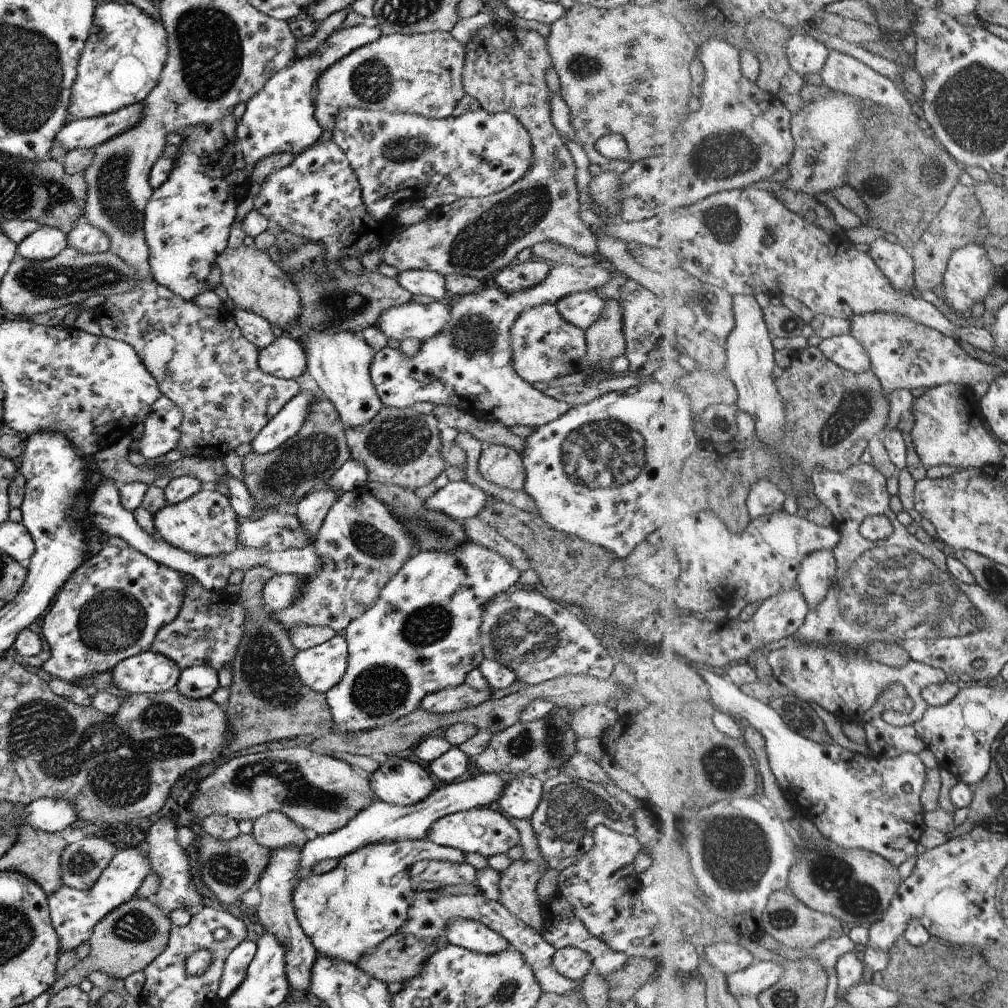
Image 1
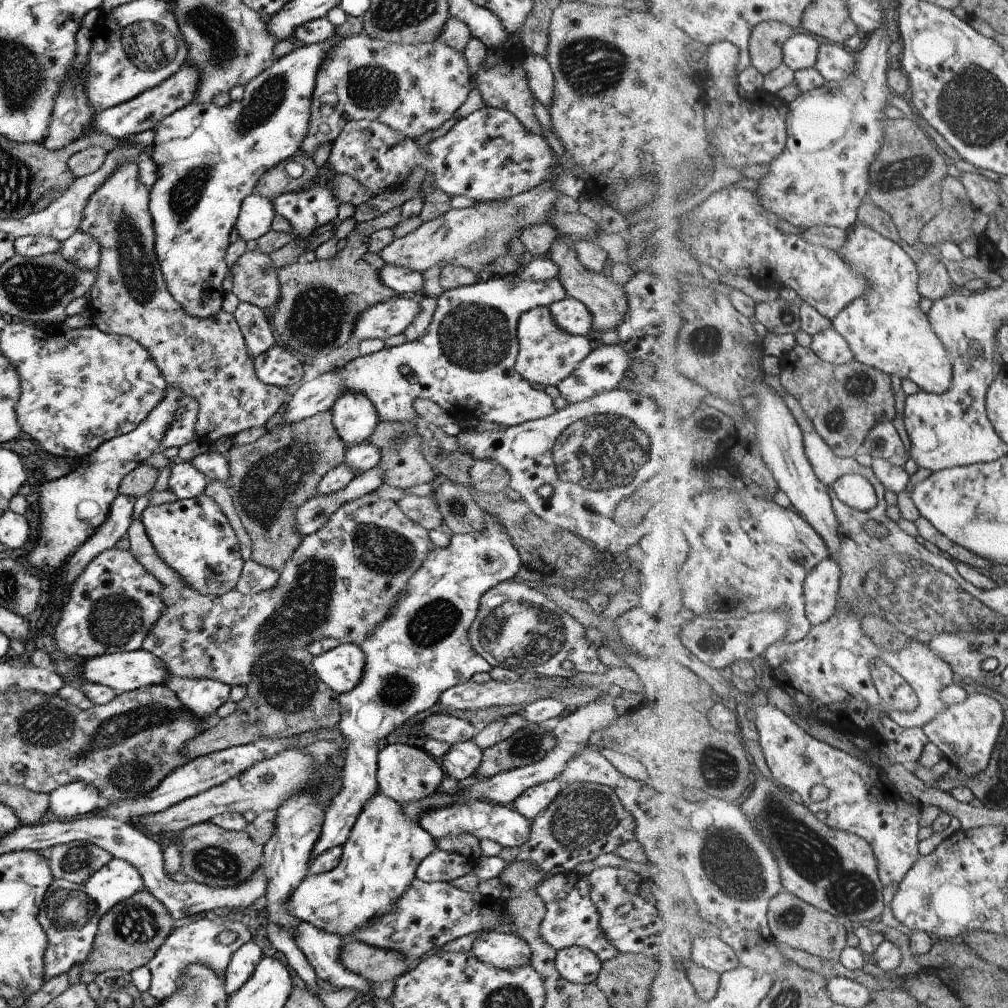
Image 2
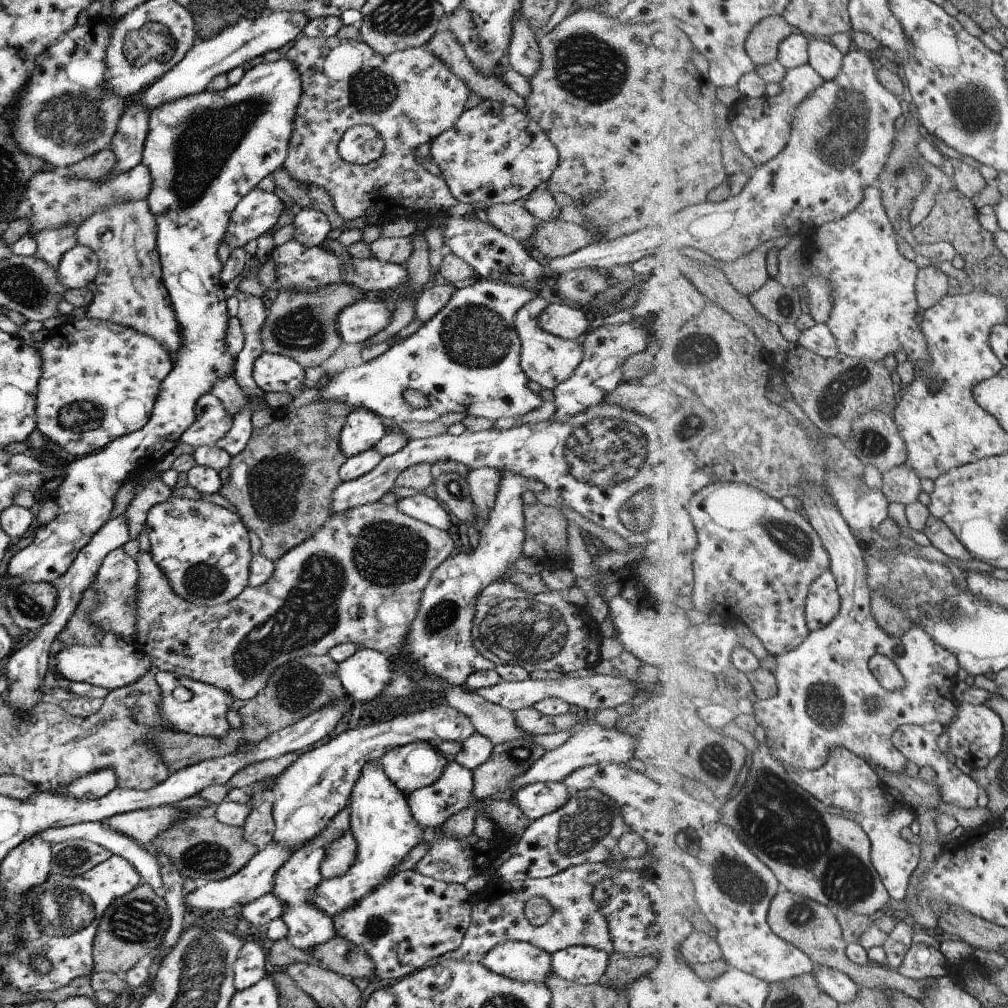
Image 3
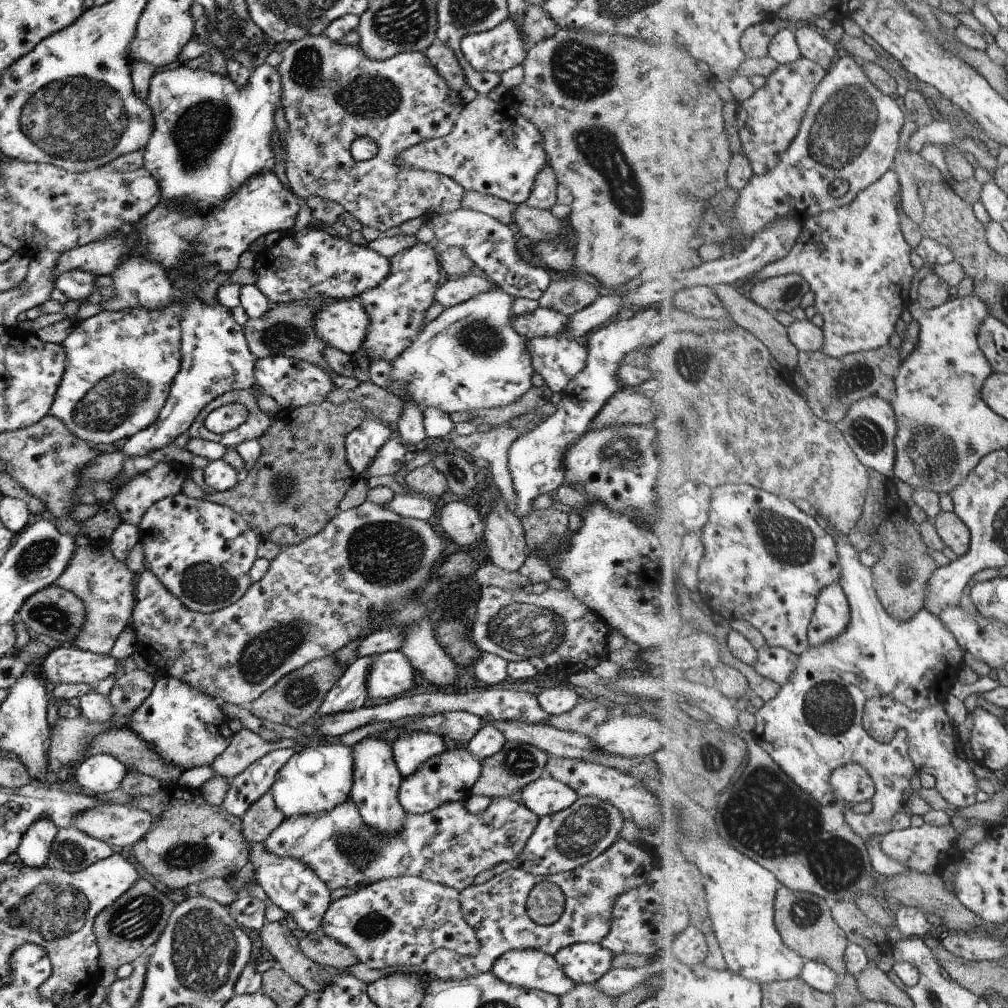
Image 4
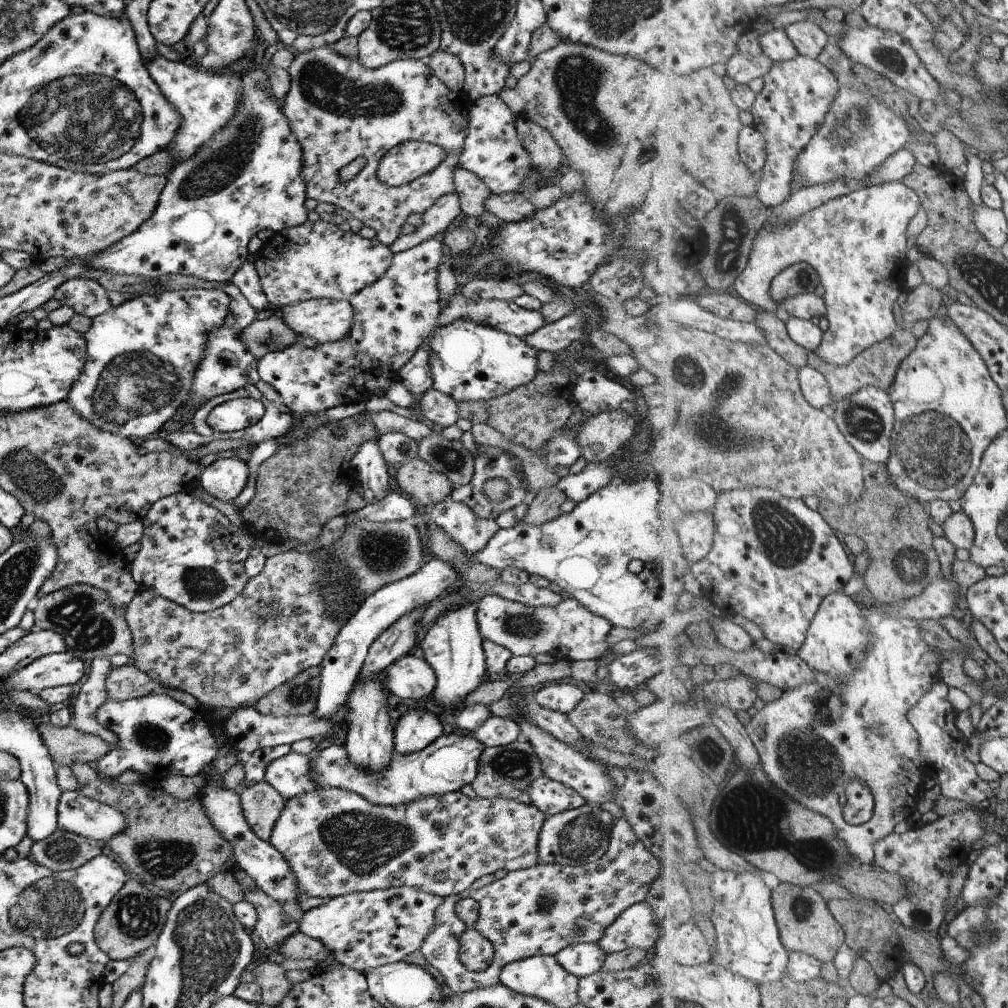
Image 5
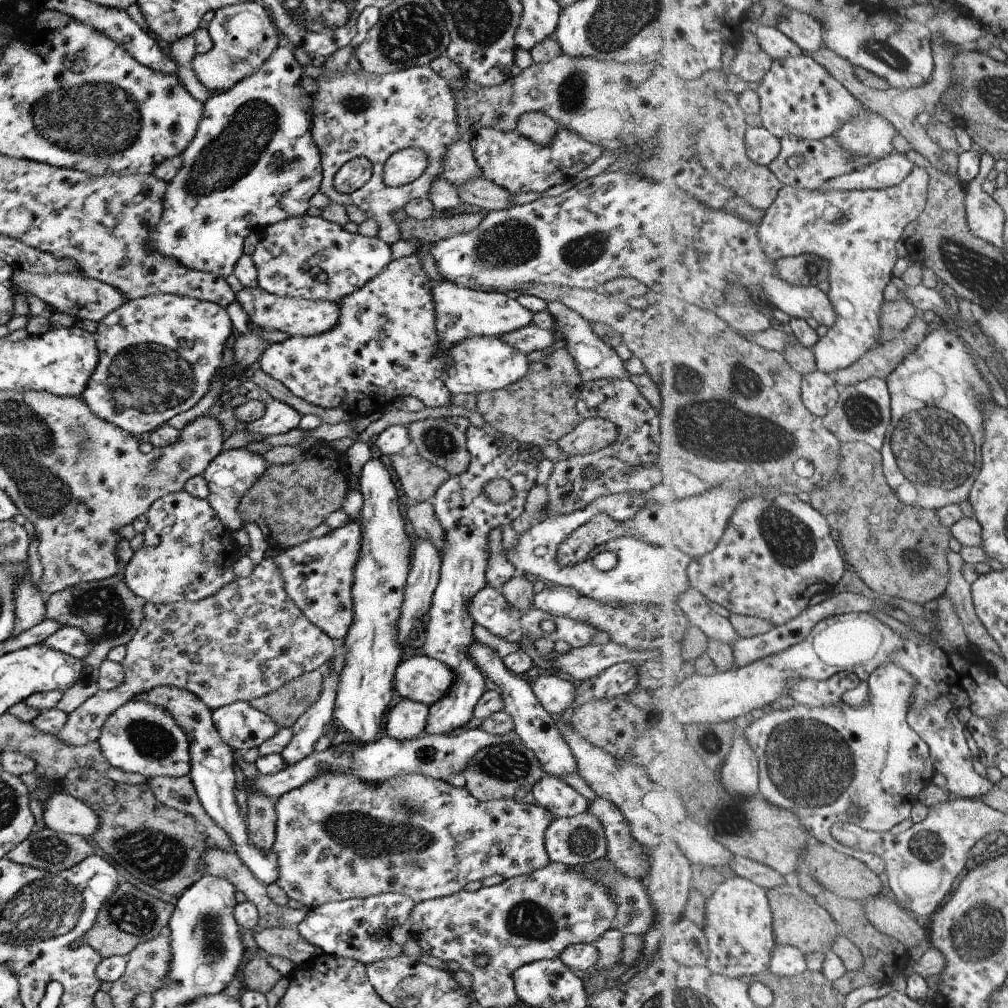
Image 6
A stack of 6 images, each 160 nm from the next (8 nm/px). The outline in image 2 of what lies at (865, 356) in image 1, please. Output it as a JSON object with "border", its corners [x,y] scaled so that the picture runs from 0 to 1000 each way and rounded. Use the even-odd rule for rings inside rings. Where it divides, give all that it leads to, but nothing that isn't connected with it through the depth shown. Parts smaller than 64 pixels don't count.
{"border":[[[828,324],[816,326],[805,334],[803,343],[818,359],[836,361],[848,357],[843,341],[828,327]]]}

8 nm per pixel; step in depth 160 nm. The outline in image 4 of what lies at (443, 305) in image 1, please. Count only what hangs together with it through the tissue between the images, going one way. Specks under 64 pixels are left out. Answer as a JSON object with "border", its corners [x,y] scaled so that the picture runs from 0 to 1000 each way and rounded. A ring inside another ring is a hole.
{"border":[[[352,297],[324,298],[313,304],[311,327],[324,341],[346,352],[359,343],[365,313]]]}

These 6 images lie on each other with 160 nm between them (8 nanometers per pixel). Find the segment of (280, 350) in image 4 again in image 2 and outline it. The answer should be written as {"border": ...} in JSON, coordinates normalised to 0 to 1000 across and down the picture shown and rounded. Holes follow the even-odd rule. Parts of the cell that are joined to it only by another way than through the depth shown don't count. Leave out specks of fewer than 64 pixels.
{"border":[[[348,231],[345,232],[341,246],[332,250],[325,258],[303,255],[274,269],[278,294],[273,301],[273,310],[267,316],[270,318],[271,333],[279,344],[298,353],[303,359],[319,354],[346,337],[353,313],[359,308],[393,294],[376,278],[374,268],[358,257],[358,253],[364,248],[365,235]]]}

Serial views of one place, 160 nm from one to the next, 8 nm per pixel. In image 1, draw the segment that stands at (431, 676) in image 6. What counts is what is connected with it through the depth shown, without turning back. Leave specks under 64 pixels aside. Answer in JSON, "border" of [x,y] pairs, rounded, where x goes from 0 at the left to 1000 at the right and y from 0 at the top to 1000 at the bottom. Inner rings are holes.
{"border":[[[332,630],[317,641],[296,646],[289,653],[289,661],[303,683],[321,688],[338,675],[344,661],[343,656],[341,632]]]}

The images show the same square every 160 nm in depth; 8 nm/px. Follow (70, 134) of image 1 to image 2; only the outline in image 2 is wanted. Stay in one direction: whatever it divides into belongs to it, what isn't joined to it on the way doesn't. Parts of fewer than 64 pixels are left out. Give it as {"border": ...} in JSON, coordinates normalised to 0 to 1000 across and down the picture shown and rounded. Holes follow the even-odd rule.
{"border":[[[180,64],[177,70],[164,79],[161,79],[155,86],[143,89],[140,93],[130,99],[121,101],[113,106],[94,112],[93,121],[90,129],[98,130],[112,137],[120,138],[130,132],[151,129],[151,127],[160,120],[163,115],[179,108],[192,99],[198,73],[195,67],[188,64]]]}

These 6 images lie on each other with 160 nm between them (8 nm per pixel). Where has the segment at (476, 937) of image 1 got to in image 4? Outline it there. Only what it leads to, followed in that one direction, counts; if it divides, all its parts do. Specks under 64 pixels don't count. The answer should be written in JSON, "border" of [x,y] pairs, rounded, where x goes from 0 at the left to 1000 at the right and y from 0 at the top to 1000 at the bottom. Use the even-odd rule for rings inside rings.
{"border":[[[531,941],[500,944],[485,961],[491,970],[504,977],[533,981],[554,990],[571,977],[560,967],[547,947]]]}

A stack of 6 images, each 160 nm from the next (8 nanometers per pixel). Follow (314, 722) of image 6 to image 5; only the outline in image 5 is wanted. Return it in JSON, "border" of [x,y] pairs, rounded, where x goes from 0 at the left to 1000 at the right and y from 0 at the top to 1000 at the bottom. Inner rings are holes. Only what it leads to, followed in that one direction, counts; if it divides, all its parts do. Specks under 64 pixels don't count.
{"border":[[[434,554],[420,559],[417,564],[402,573],[380,580],[364,590],[334,626],[328,643],[317,657],[317,669],[313,690],[313,699],[310,706],[313,712],[330,713],[335,704],[341,700],[345,687],[357,669],[364,644],[372,632],[378,629],[393,613],[420,598],[438,593],[447,580],[455,578],[456,572],[451,564]]]}

